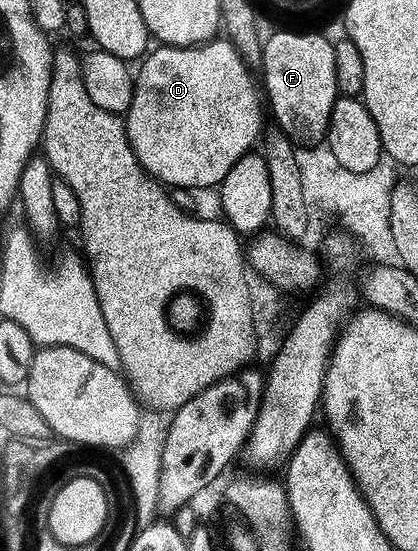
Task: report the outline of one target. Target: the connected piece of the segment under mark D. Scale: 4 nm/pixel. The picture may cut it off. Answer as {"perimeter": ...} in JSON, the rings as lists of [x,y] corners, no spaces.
{"perimeter":[[[214,38],[205,44],[192,44],[186,48],[174,44],[155,48],[140,61],[141,69],[136,69],[134,96],[123,116],[131,150],[144,172],[170,189],[216,189],[221,180],[227,178],[231,166],[258,147],[262,129],[267,124],[258,81],[257,84],[253,81],[254,73],[226,38]]]}

